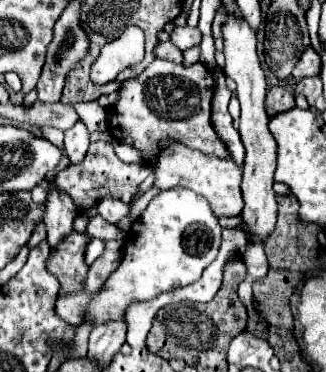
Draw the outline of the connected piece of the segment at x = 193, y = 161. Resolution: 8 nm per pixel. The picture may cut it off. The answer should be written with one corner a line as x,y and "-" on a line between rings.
173,143
169,149
161,151
157,157
157,163
151,165
151,171
155,175
155,187
165,191
171,187
187,187
195,193
203,195
213,213
217,217
235,217
243,209
243,197
241,197
241,169
235,165
233,159
217,159
203,153
197,153
181,143

